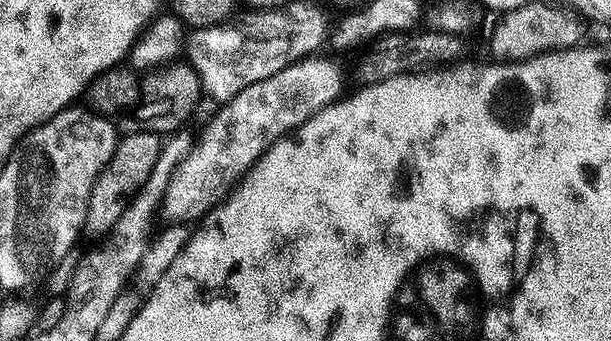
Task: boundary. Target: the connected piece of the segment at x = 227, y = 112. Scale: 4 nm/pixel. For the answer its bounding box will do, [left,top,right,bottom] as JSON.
[159,57,342,224]

